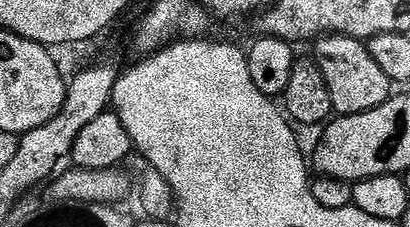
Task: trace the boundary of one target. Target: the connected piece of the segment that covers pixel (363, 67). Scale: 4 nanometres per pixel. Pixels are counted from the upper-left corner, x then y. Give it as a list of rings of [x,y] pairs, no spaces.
[[[328,34],[320,36],[315,42],[313,58],[323,73],[330,90],[332,107],[336,114],[354,115],[369,112],[385,104],[393,95],[393,82],[383,69],[376,64],[368,46],[349,35]]]

